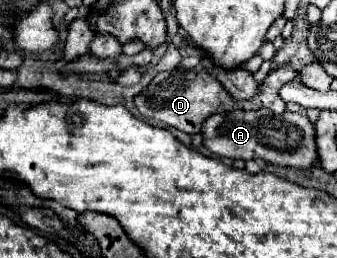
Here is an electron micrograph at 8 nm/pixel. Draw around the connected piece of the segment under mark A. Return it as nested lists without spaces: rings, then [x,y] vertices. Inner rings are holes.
[[[266,108],[260,110],[232,110],[224,114],[210,116],[202,128],[204,144],[216,156],[226,158],[262,158],[266,162],[296,168],[296,170],[310,170],[318,166],[318,152],[316,152],[316,128],[304,114],[284,112],[276,118],[274,112]]]

